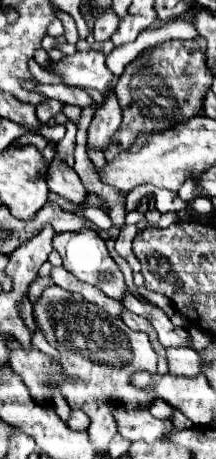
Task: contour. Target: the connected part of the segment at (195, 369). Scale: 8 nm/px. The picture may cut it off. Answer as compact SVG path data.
M166 348L166 360L168 360L168 374L174 376L198 376L200 370L200 356L192 348Z

